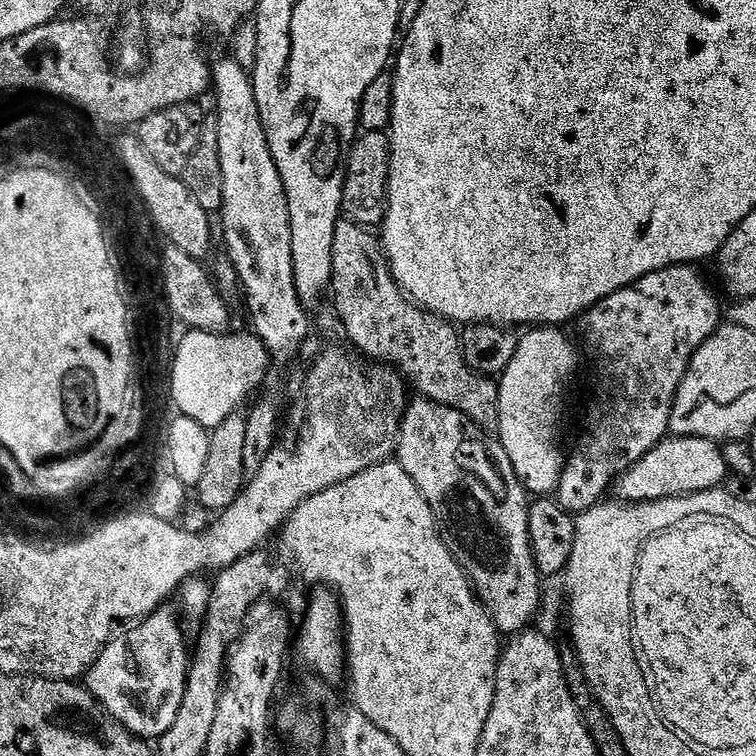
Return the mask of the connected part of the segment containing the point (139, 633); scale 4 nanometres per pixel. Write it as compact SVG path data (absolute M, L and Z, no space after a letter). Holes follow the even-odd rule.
M157 608L152 616L127 633L128 640L111 640L86 673L88 691L129 728L133 736L164 736L182 710L188 685L190 648L184 645L184 632L170 608ZM136 712L149 712L152 716L136 716Z

